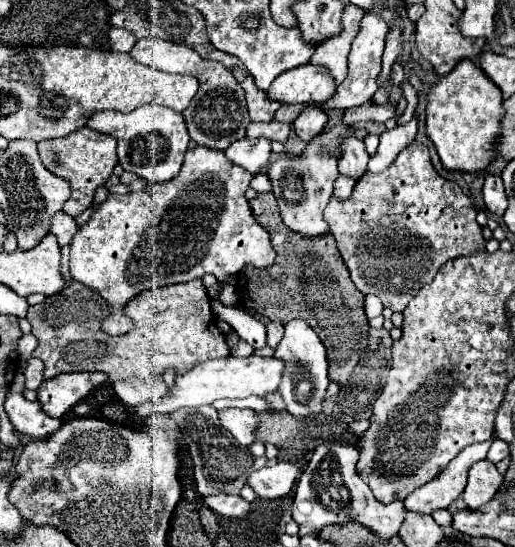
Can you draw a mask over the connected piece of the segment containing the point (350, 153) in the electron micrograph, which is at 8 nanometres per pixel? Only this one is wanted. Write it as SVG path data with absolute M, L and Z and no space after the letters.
M350 139L346 141L346 145L342 145L342 157L340 157L340 173L360 179L366 171L368 171L368 159L370 155L364 149L364 141L362 139Z

